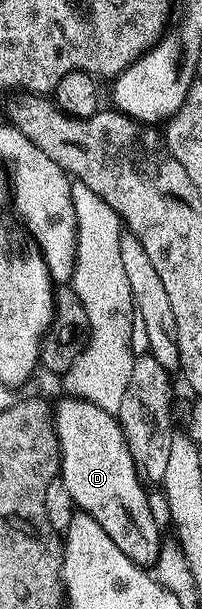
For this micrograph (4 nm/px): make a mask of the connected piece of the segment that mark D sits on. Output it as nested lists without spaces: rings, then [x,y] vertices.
[[[64,396],[64,401],[54,406],[55,433],[59,437],[59,471],[61,480],[69,495],[75,500],[76,506],[82,512],[88,513],[97,523],[101,523],[105,535],[121,547],[121,551],[130,561],[140,567],[151,567],[159,560],[161,548],[161,526],[150,515],[150,503],[148,490],[144,482],[140,480],[135,469],[133,455],[127,446],[125,435],[116,420],[116,414],[101,411],[88,401],[82,401],[80,397]]]

